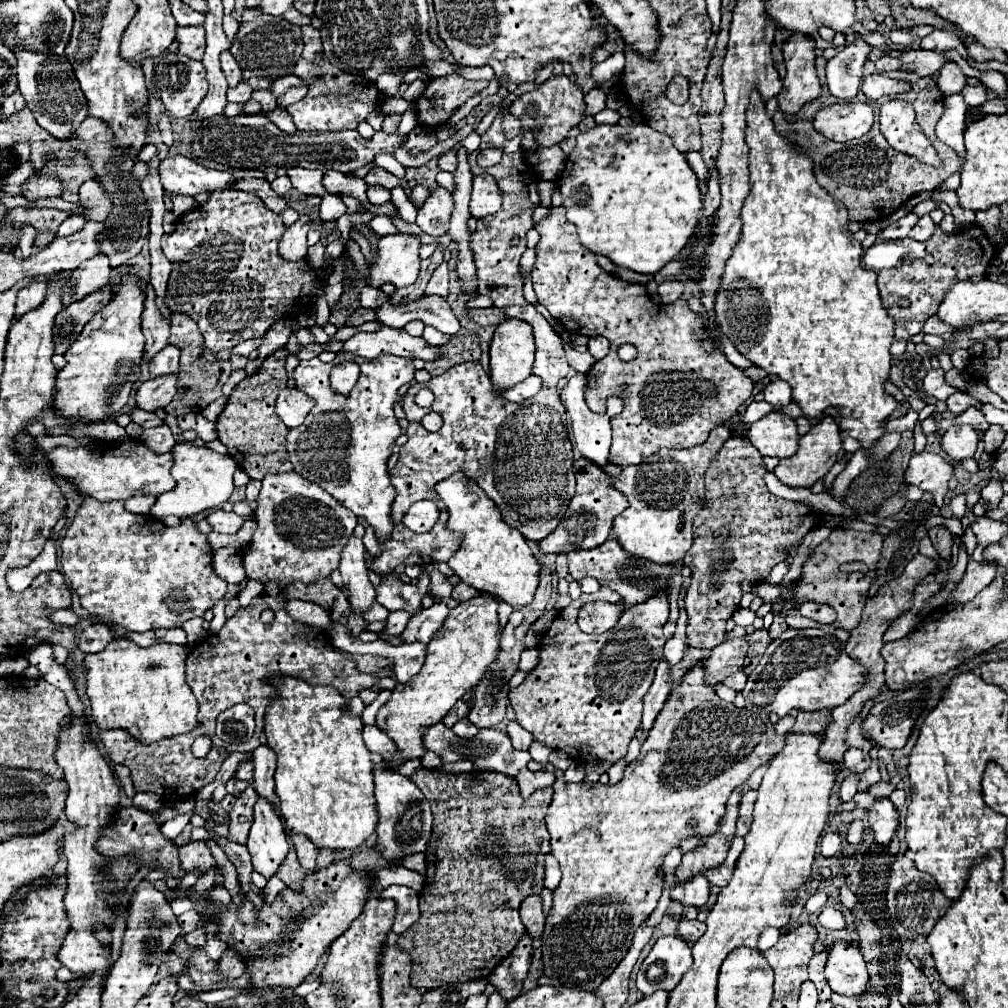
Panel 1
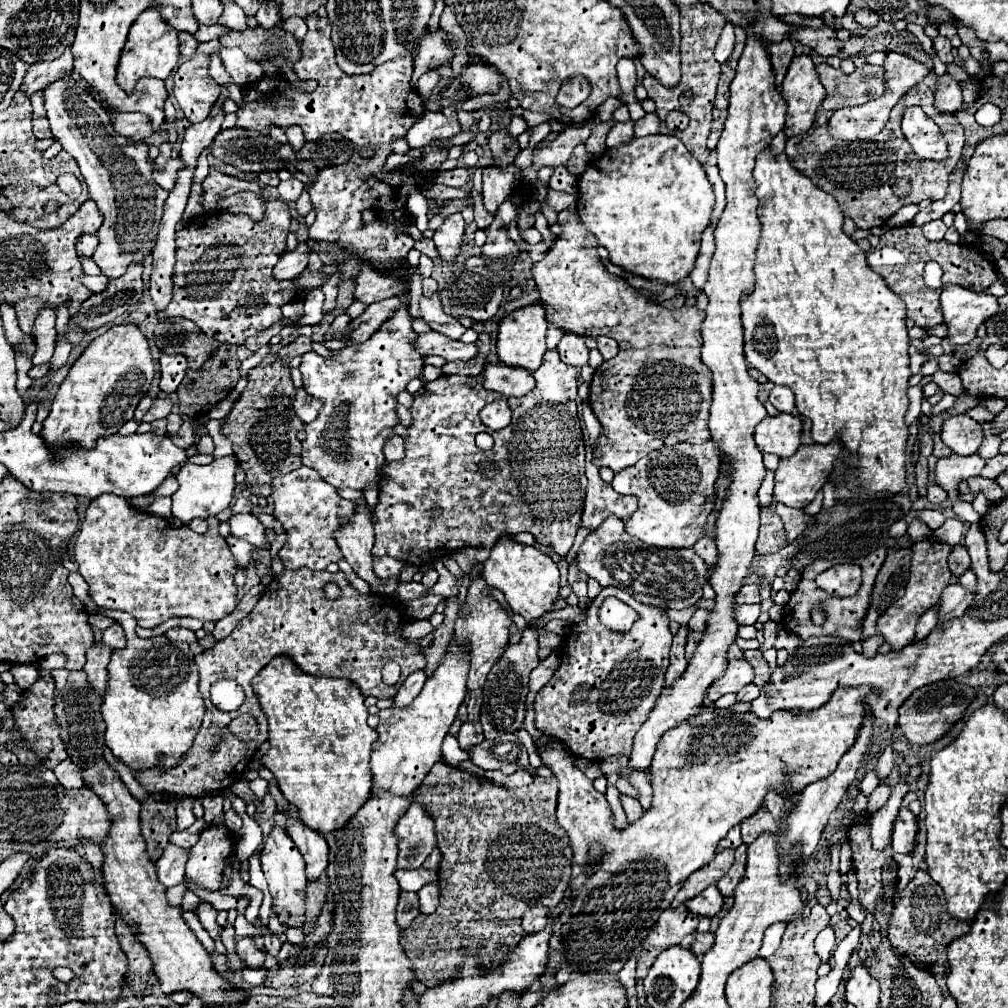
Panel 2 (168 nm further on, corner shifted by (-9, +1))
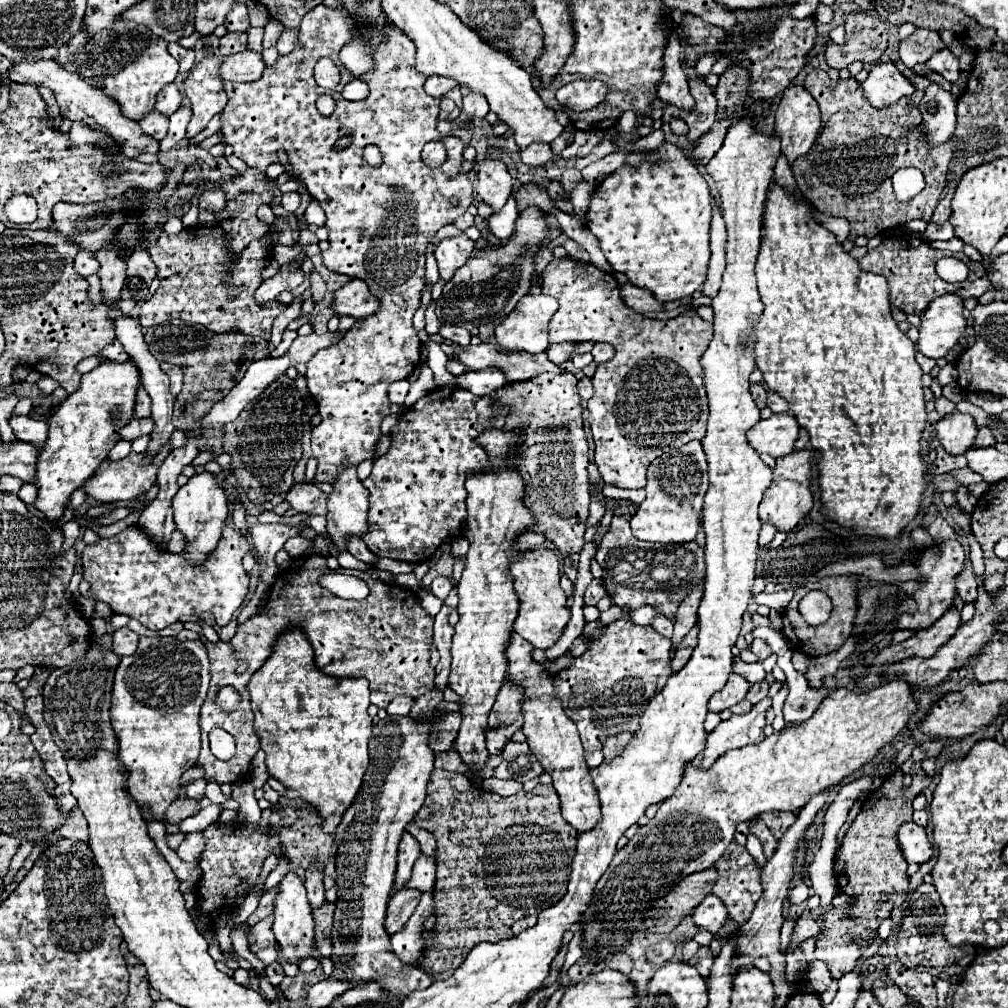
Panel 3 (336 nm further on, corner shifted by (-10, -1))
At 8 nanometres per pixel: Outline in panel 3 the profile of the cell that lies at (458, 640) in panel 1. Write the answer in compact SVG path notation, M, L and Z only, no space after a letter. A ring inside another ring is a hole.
M432 710L432 716L386 716L378 724L374 724L370 738L370 766L364 774L364 782L360 786L360 794L354 798L352 806L342 816L342 822L334 830L334 842L338 846L336 854L336 912L332 924L332 962L334 972L332 978L348 980L350 986L360 986L368 982L382 984L382 992L386 996L406 998L416 990L424 990L432 984L430 976L424 974L418 966L404 964L394 952L390 944L390 934L384 928L386 906L394 890L394 872L396 872L396 854L398 842L408 822L412 822L414 814L420 810L426 798L426 784L430 780L430 772L434 768L434 750L430 748L430 730L442 722L442 714Z

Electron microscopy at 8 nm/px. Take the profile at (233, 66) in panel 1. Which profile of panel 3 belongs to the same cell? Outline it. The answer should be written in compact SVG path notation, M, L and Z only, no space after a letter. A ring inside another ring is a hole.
M244 50L238 54L224 56L224 62L220 66L220 76L222 80L230 82L252 82L262 76L264 68L266 64L262 60L262 54Z

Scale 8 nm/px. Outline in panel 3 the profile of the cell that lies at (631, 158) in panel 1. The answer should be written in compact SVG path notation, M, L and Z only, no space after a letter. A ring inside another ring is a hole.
M664 142L660 150L654 152L656 162L642 162L640 166L620 166L608 174L594 190L590 208L586 212L586 226L600 240L606 260L616 272L628 276L628 280L644 290L650 290L658 300L680 300L692 296L706 278L706 264L710 260L710 212L712 196L708 182L698 172L698 168L686 158L682 148L676 144Z

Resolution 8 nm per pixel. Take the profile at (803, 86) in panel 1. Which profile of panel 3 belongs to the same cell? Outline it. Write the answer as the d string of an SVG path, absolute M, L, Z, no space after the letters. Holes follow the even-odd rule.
M788 86L776 106L774 132L782 140L788 162L806 154L820 130L820 110L804 86Z

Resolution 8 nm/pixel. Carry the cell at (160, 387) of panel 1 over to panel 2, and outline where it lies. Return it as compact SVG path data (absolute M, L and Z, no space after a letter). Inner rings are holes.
M155 398L153 406L151 406L149 412L141 418L141 422L153 422L153 420L165 418L169 412L171 412L171 402L169 402L169 400L163 400L163 398Z

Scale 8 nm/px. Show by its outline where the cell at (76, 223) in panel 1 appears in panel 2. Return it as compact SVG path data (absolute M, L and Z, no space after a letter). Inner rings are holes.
M83 234L79 240L77 240L77 254L81 258L91 258L95 248L97 248L97 236L95 234Z

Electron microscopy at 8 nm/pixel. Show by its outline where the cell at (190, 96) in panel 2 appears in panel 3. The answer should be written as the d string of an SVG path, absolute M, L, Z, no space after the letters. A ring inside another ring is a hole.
M202 58L184 80L184 94L190 100L192 120L188 122L188 138L194 138L200 130L206 128L210 118L224 110L226 92L220 78L222 58Z

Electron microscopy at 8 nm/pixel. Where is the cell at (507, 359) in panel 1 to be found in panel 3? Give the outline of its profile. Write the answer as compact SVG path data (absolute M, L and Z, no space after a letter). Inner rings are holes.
M526 294L496 326L496 342L504 352L540 354L548 348L548 322L558 310L552 296Z

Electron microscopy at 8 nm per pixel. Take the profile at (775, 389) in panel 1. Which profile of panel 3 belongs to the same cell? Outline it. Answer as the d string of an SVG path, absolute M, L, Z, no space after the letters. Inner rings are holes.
M770 392L768 394L768 408L776 414L780 412L788 412L788 402L778 394L778 392Z

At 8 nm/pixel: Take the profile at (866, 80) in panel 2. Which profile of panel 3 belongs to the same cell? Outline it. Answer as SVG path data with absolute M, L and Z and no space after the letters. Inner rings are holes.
M812 70L804 88L814 96L822 112L822 128L808 154L792 162L792 172L800 192L826 216L842 216L850 222L852 236L876 236L914 218L928 222L946 186L946 172L956 142L950 138L938 146L924 144L924 126L918 104L924 90L898 104L876 110L864 96L856 78L832 80L826 70ZM900 168L918 168L926 178L926 188L908 202L898 202L892 192L892 174Z

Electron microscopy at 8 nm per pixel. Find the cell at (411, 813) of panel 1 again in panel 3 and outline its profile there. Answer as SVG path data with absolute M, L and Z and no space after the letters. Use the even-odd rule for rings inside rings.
M404 832L400 840L400 848L398 848L398 870L396 870L396 880L394 880L396 890L402 888L404 882L408 882L412 866L420 858L420 854L422 850L420 850L418 840L410 832Z

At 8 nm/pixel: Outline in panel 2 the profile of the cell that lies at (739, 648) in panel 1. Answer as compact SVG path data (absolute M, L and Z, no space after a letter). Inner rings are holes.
M729 660L729 666L727 666L727 672L721 680L715 680L705 696L707 704L715 702L717 698L721 698L723 694L737 694L743 686L751 684L753 682L753 668L747 660Z

